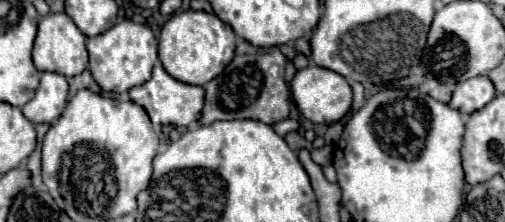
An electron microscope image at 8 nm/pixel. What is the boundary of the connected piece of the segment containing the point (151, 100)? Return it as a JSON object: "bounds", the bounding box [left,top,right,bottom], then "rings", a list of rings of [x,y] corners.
{"bounds":[130,63,204,127],"rings":[[[156,63],[152,71],[152,79],[144,85],[130,89],[130,99],[146,109],[150,121],[156,125],[176,125],[176,127],[192,127],[200,121],[204,109],[204,89],[198,85],[188,85],[170,77],[162,63]]]}

